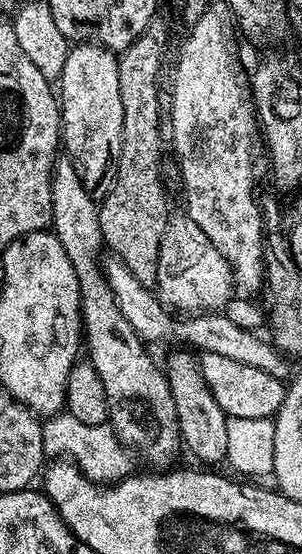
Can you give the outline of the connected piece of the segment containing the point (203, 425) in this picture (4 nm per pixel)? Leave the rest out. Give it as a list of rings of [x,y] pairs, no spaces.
[[[185,355],[175,356],[170,365],[167,365],[167,376],[169,378],[169,386],[171,387],[171,395],[175,399],[175,407],[177,408],[177,425],[181,428],[181,440],[186,450],[190,449],[199,460],[202,466],[217,467],[220,461],[224,462],[227,458],[227,416],[215,399],[212,397],[212,391],[206,385],[201,375],[200,366],[193,362]]]

